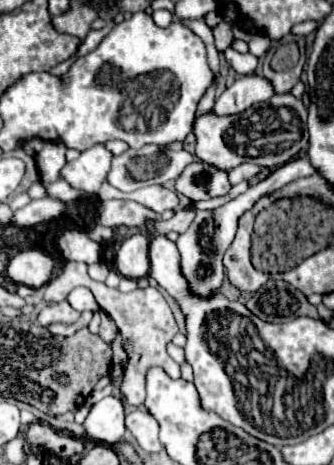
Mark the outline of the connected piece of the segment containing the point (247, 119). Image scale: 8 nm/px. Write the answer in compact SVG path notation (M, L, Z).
M275 94L267 102L267 114L243 112L233 116L217 116L213 110L195 118L197 158L223 170L231 170L243 162L257 162L265 168L277 168L297 158L301 150L307 150L307 110L299 98L291 94Z

